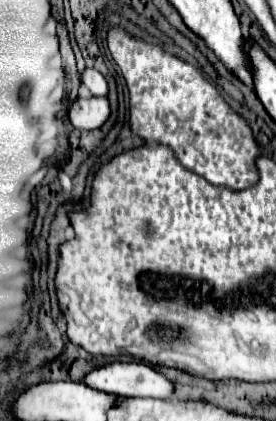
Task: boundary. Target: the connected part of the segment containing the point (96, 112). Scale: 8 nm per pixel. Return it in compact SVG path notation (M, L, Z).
M77 98L71 106L69 106L69 118L71 124L77 130L99 130L111 116L111 108L109 108L109 100L107 98Z

